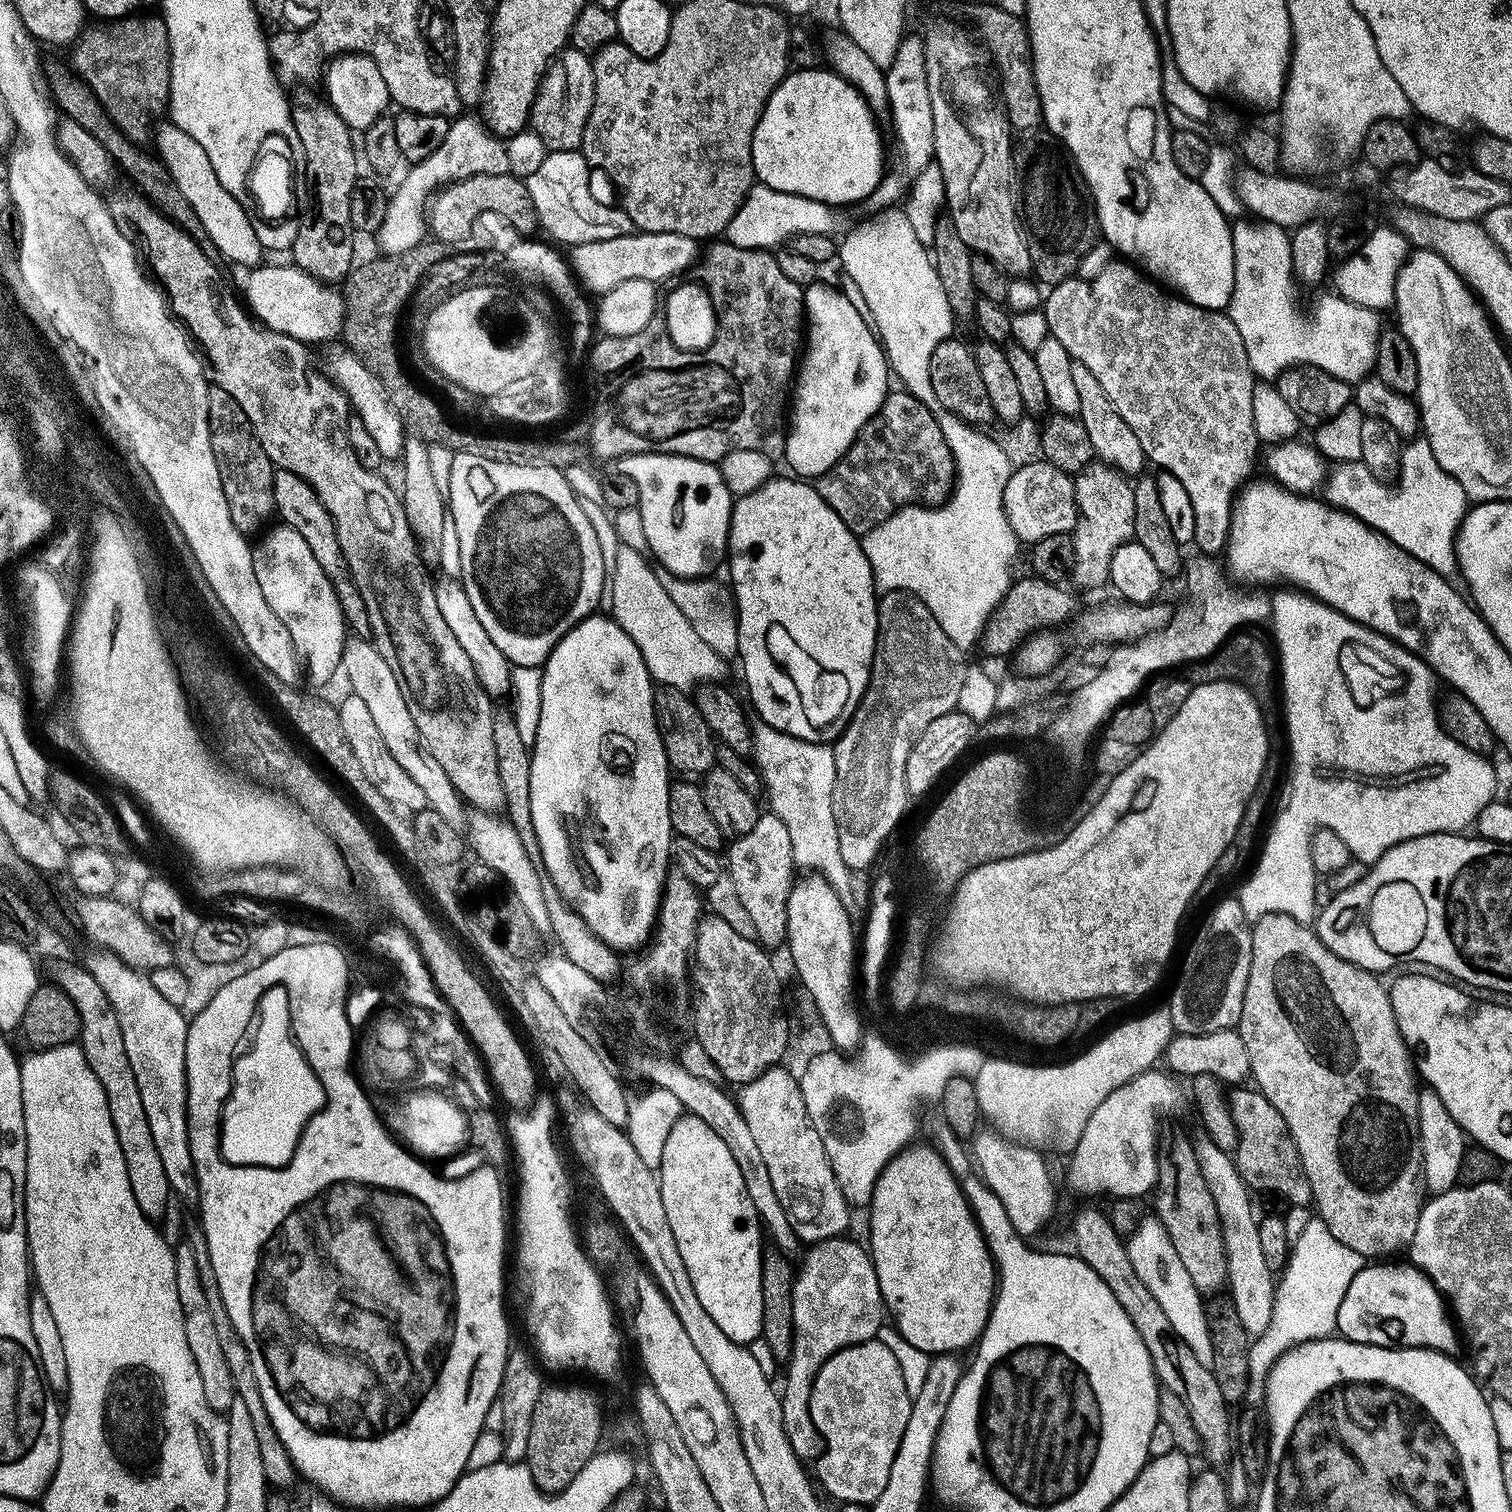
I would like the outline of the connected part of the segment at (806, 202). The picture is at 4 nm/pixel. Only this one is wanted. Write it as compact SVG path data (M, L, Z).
M759 182L753 183L752 189L746 194L742 203L738 206L736 213L732 218L730 218L730 222L728 223L728 231L726 233L726 240L733 244L736 247L744 247L744 248L763 248L765 250L775 249L777 246L775 244L780 244L783 242L791 241L794 236L801 236L802 234L826 234L830 237L835 237L837 235L836 231L839 230L840 227L844 224L844 216L843 211L837 210L831 204L823 204L822 202L818 202L814 198L806 198L805 196L799 196L798 194L786 194L782 190L774 190L770 186L766 186L765 184L761 184Z

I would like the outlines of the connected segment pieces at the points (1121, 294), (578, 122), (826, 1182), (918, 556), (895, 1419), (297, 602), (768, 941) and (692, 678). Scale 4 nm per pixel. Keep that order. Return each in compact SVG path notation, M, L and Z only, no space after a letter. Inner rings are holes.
M1124 258L1113 259L1092 281L1063 280L1049 292L1052 293L1047 293L1042 304L1048 334L1066 346L1075 363L1086 366L1098 378L1106 398L1114 402L1114 410L1122 414L1126 426L1142 442L1145 457L1151 463L1153 460L1160 472L1174 474L1182 482L1182 490L1190 494L1194 510L1194 544L1204 551L1201 553L1205 557L1219 557L1219 552L1221 555L1228 547L1232 505L1258 446L1253 409L1258 380L1248 365L1238 326L1223 311L1200 308L1165 290Z
M574 47L564 51L548 65L532 103L531 131L542 138L548 152L574 152L579 149L590 110L594 106L594 70L592 56Z
M783 1066L767 1068L758 1078L743 1085L739 1092L740 1112L744 1115L746 1124L750 1126L751 1133L754 1134L755 1144L758 1145L763 1161L766 1162L770 1172L774 1193L781 1200L782 1206L787 1209L799 1239L804 1242L808 1240L807 1243L813 1245L832 1236L844 1236L849 1231L847 1228L850 1205L838 1186L832 1163L826 1154L824 1140L815 1130L812 1119L808 1116L806 1102L800 1093L799 1079L793 1077Z
M941 411L940 429L952 451L956 463L956 482L951 496L939 506L901 508L874 530L862 537L864 553L872 567L877 589L884 592L912 592L938 618L938 626L946 630L946 638L965 650L975 649L992 612L1008 593L1014 573L1008 567L1016 560L1016 551L1022 548L1004 513L1004 487L1013 470L1005 449L983 436L979 427L959 420L951 413Z
M882 1340L847 1346L823 1362L814 1377L810 1400L811 1417L822 1441L816 1466L821 1484L839 1503L870 1506L882 1494L889 1481L890 1466L901 1444L902 1434L910 1422L911 1409L912 1394L908 1392L900 1362Z
M287 526L279 527L273 532L265 531L263 533L264 541L252 548L254 578L258 578L258 586L266 598L266 602L270 605L270 610L274 610L274 614L282 622L282 626L286 626L292 644L296 647L296 655L302 661L303 671L304 668L308 671L309 682L328 684L332 680L332 675L335 672L339 673L342 668L346 621L330 578L326 578L322 566L318 566L318 561L314 559L314 553L310 551L310 546L306 546L302 534L298 534L298 530Z
M771 810L765 811L758 822L754 822L754 830L735 837L727 845L727 852L726 868L737 884L742 905L746 906L747 913L760 912L760 929L755 939L768 950L779 944L781 947L788 934L788 899L794 883L792 843L786 822L782 822L782 818L775 816ZM768 912L772 912L772 916L768 916Z
M621 545L616 554L613 610L610 613L624 633L638 646L648 673L660 686L691 691L703 684L721 683L728 674L729 661L706 645L683 617L660 582L659 573L643 553Z

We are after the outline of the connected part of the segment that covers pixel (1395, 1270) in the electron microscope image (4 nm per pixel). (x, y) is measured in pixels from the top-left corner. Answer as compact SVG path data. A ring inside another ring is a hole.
M1372 1262L1354 1274L1342 1298L1342 1306L1338 1306L1336 1332L1343 1339L1359 1344L1376 1344L1379 1348L1432 1348L1436 1352L1451 1353L1456 1340L1458 1344L1458 1328L1431 1278L1411 1262L1388 1263L1392 1262Z

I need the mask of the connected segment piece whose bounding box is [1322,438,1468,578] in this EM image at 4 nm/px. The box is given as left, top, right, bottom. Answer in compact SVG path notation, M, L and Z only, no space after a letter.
M1416 438L1405 444L1408 445L1405 448L1403 445L1398 454L1398 484L1394 488L1380 482L1379 475L1370 471L1363 461L1337 462L1329 469L1325 477L1322 490L1323 499L1331 507L1343 508L1352 516L1358 517L1362 523L1394 541L1405 553L1415 560L1423 562L1440 576L1450 578L1458 570L1456 536L1468 509L1467 496L1462 490L1462 486L1458 485L1457 480L1452 475L1446 474L1438 465L1438 460L1430 450L1427 439Z

